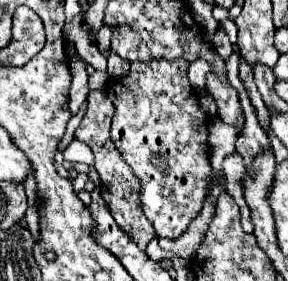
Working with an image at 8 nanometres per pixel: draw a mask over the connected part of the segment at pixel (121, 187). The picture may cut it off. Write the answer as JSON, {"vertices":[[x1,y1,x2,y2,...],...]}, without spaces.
{"vertices":[[102,89,90,91,88,93,88,107,86,107,86,115,82,117,80,127,76,129,74,137,84,141,86,145,90,145,92,153,94,153,94,163,96,163,96,171,100,173,100,193,114,217,114,221,118,223,118,227,130,235,130,239,144,249,144,223,148,223,148,219,142,213,142,205,140,205,140,181,134,177,132,169,126,165,126,161,122,159,122,155,114,149,114,143,110,141,110,119,114,115,112,109,112,101,108,101,108,95]]}

